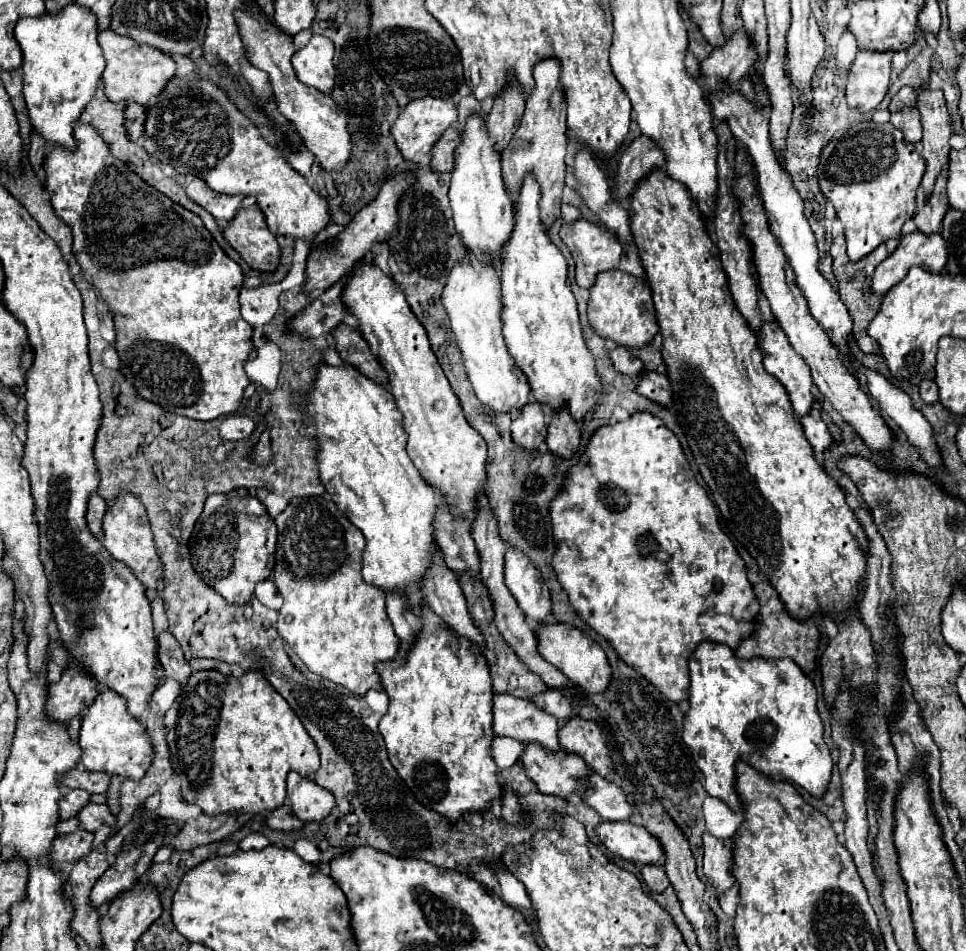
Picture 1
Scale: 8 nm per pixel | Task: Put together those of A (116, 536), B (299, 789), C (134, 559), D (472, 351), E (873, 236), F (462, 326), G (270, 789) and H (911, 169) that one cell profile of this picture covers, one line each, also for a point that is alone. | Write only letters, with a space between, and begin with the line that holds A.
A C
B
D F
E H
G

